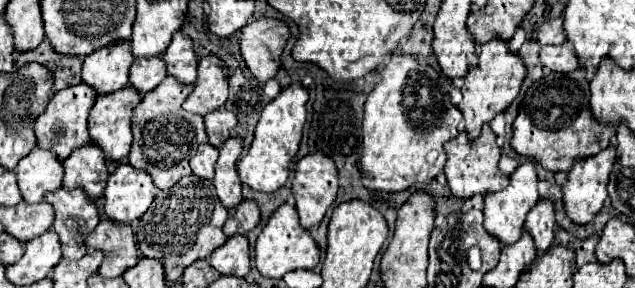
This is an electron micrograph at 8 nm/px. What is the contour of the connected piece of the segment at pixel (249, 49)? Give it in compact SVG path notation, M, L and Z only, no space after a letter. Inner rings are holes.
M256 19L254 23L244 25L238 35L240 53L256 77L256 81L268 81L280 69L280 55L288 39L288 27L278 19Z

